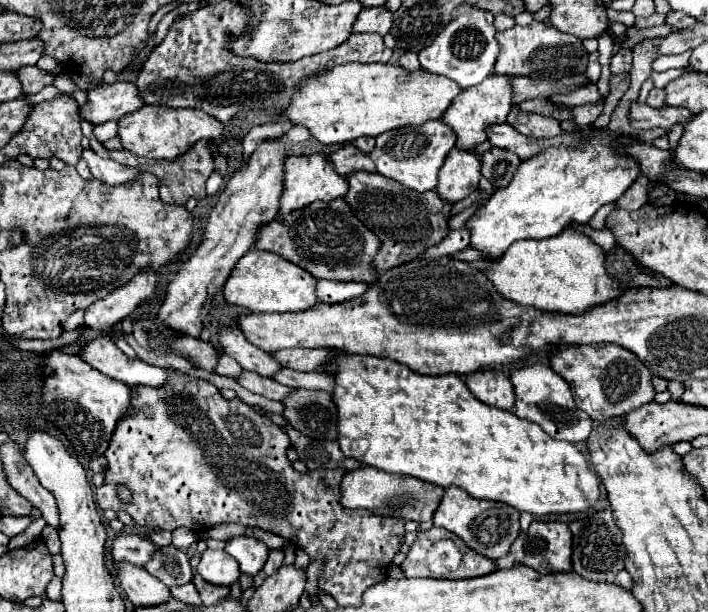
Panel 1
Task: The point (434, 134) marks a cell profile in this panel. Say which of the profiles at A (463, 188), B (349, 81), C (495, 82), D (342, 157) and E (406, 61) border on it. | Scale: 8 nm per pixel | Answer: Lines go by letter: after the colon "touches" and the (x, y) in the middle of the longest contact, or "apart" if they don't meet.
A: touches (442, 165)
B: touches (409, 125)
C: touches (451, 130)
D: touches (372, 161)
E: apart

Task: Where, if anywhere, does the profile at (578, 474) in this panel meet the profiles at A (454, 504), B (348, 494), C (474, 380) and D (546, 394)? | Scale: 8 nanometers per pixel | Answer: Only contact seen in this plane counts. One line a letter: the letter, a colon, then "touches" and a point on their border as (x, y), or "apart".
A: touches (483, 499)
B: touches (405, 474)
C: touches (482, 401)
D: touches (541, 428)

